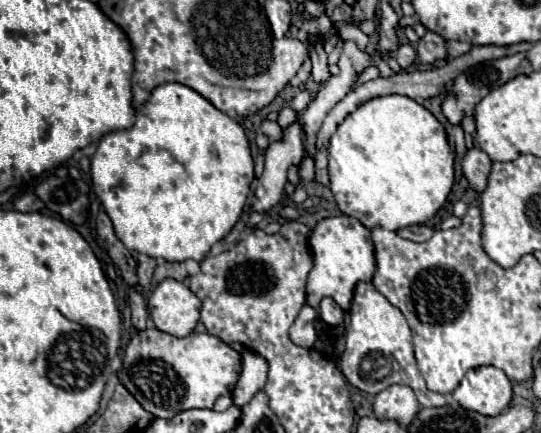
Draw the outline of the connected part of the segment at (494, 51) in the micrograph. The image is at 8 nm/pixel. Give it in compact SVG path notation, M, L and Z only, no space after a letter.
M472 46L470 52L466 52L466 54L458 56L458 58L450 58L450 60L446 62L446 66L442 66L442 68L414 70L414 72L400 70L398 74L394 74L394 76L390 76L390 78L376 78L376 80L370 80L370 82L366 82L366 84L360 84L360 86L356 86L344 100L340 100L340 102L328 112L328 116L330 116L330 120L332 120L332 130L328 128L328 130L324 130L324 132L334 132L336 126L338 126L350 112L354 112L360 104L364 104L364 102L368 102L368 100L372 100L372 98L386 96L386 94L402 94L402 96L408 96L408 98L414 98L414 100L418 100L418 98L434 98L434 96L438 96L438 94L446 88L448 82L452 82L458 74L466 72L466 70L472 68L474 64L480 64L480 62L486 62L486 60L496 60L496 58L506 56L506 54L508 54L508 48L506 48L506 46Z

